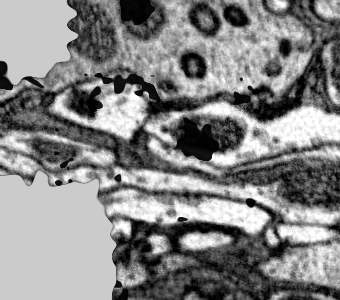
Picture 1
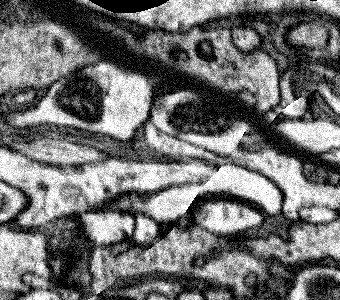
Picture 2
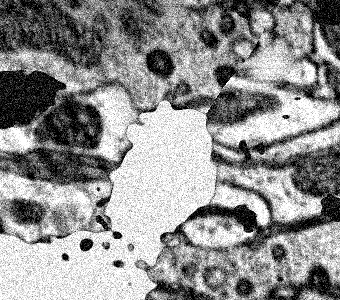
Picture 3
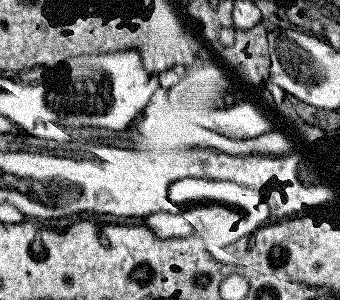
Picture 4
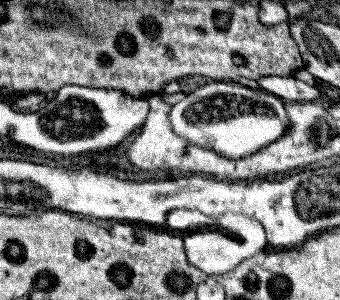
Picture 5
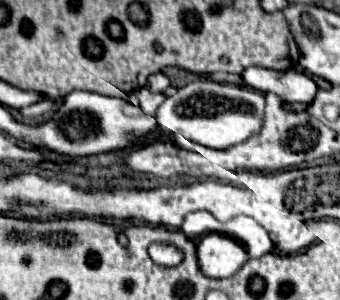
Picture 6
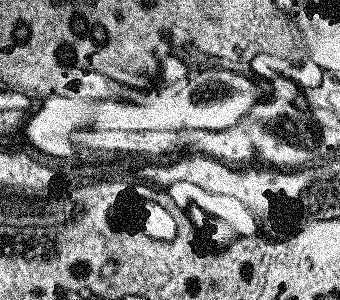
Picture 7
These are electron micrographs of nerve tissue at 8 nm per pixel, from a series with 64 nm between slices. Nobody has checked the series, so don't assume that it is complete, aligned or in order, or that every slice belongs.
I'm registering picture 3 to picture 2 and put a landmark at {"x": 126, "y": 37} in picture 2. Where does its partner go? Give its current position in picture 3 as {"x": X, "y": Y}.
{"x": 145, "y": 11}

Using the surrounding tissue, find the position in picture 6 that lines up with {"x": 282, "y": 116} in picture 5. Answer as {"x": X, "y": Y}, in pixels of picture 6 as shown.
{"x": 269, "y": 117}

